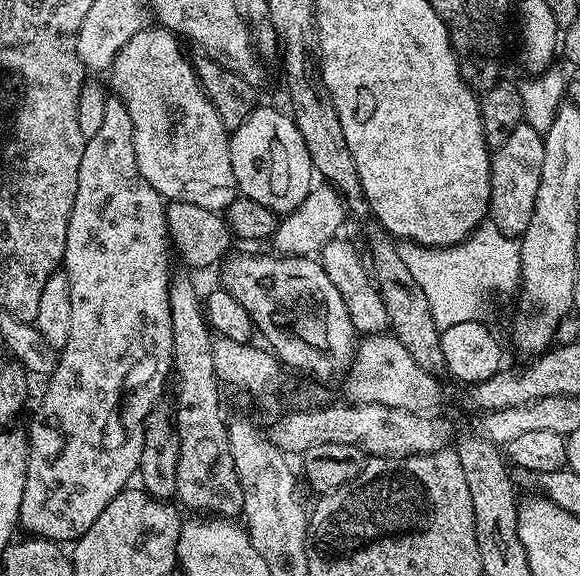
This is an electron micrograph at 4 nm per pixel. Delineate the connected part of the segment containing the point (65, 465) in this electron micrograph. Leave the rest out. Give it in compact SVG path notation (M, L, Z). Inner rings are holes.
M116 95L108 99L108 111L102 120L100 131L96 135L87 137L84 147L84 159L80 159L80 175L76 187L76 203L72 207L72 215L68 223L66 246L62 256L62 265L68 279L68 295L72 303L72 332L68 334L68 343L60 350L54 373L45 382L46 394L34 413L34 418L28 424L30 439L30 466L28 467L28 480L24 483L24 503L20 503L19 526L27 534L35 537L46 537L49 541L59 543L73 543L100 519L100 511L116 499L123 489L135 480L140 455L144 451L144 431L146 421L159 404L158 396L162 393L162 384L172 373L174 363L174 344L172 343L172 311L170 310L170 257L172 258L172 242L166 228L166 205L152 183L140 175L140 167L136 165L136 147L132 136L132 115L128 115L128 107Z

